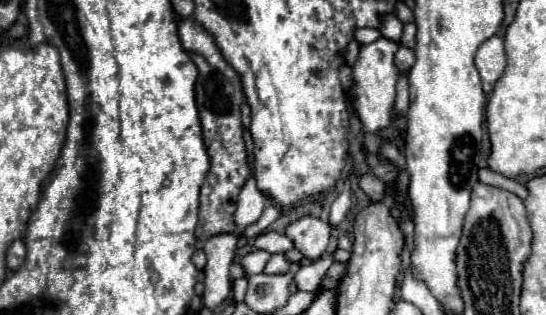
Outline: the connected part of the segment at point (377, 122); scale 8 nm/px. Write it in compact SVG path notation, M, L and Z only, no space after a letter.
M381 37L371 45L361 45L359 59L353 67L353 97L355 97L355 111L361 119L365 131L379 133L393 125L393 103L395 103L395 85L399 79L399 69L393 63L399 45Z

